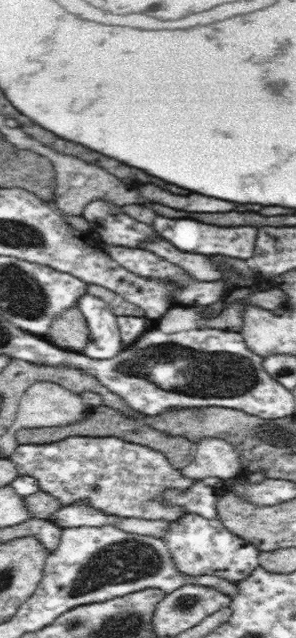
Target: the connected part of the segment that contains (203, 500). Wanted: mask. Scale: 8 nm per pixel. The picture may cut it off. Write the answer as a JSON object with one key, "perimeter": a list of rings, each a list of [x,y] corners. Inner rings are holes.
{"perimeter":[[[197,480],[189,490],[167,490],[161,494],[161,502],[165,506],[183,506],[185,514],[199,514],[207,520],[219,520],[217,516],[217,498],[219,492],[213,486],[205,486],[201,480]]]}

